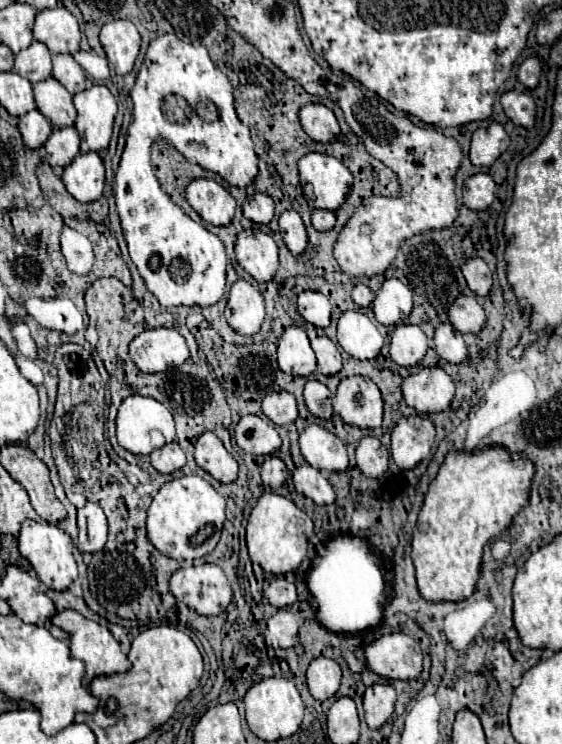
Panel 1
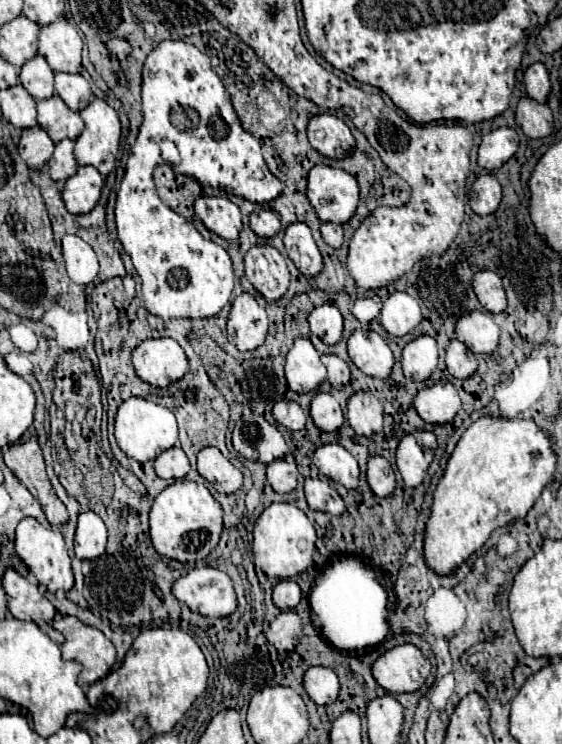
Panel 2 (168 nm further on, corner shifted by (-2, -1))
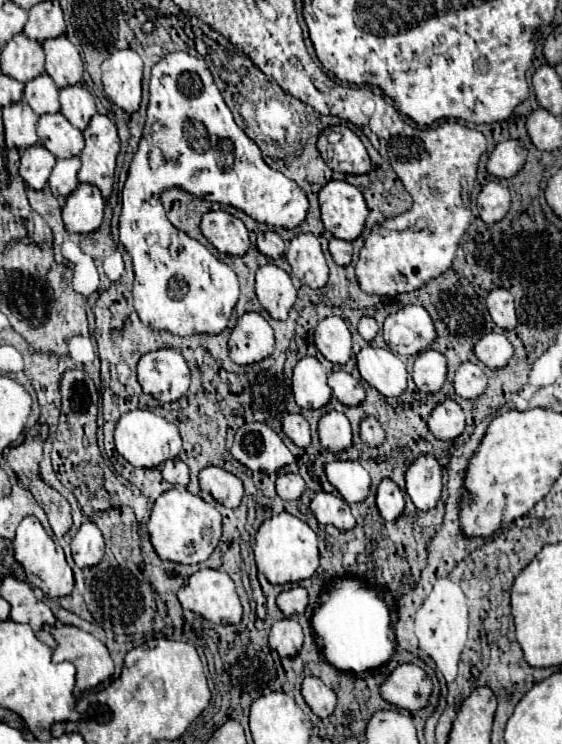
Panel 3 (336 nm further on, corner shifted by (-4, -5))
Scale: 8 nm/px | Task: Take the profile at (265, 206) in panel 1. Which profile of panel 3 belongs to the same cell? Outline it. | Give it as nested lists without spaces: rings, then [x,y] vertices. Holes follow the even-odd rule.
[[[267,231],[257,237],[257,249],[269,259],[279,259],[285,253],[285,243],[275,231]]]

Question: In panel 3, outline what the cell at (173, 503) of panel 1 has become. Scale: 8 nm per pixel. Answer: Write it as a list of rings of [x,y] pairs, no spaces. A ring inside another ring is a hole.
[[[171,487],[157,497],[147,529],[153,549],[161,559],[183,565],[197,565],[203,563],[219,543],[221,515],[213,505],[205,503],[199,495],[189,493],[185,487]]]

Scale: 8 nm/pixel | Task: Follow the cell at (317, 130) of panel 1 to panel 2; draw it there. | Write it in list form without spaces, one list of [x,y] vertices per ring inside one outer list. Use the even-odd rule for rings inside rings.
[[[321,113],[309,119],[307,125],[309,143],[321,153],[331,159],[347,157],[351,149],[355,149],[355,139],[349,127],[331,113]]]

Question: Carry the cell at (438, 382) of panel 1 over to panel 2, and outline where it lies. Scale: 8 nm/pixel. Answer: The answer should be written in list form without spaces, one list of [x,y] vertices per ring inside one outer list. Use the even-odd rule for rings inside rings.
[[[439,379],[431,387],[417,391],[413,407],[425,423],[449,423],[461,409],[461,399],[451,381]]]

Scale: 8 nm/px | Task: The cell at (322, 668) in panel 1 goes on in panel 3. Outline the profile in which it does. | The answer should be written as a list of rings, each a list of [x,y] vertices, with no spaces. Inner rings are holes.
[[[305,677],[301,695],[309,705],[309,709],[321,719],[329,717],[335,711],[335,701],[337,701],[335,693],[317,677]]]

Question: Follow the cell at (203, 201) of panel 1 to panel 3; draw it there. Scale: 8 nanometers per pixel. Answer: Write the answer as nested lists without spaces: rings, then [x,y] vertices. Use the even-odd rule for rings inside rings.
[[[227,211],[205,213],[201,219],[201,233],[219,253],[241,257],[249,251],[247,227]]]

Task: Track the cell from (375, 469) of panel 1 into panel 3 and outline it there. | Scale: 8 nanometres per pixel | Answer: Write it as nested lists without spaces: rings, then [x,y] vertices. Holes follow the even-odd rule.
[[[383,479],[377,489],[377,507],[385,521],[397,521],[405,509],[403,493],[391,479]]]

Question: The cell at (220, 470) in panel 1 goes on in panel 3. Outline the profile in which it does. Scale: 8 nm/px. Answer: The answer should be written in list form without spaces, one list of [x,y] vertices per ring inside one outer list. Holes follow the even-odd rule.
[[[205,467],[199,473],[201,491],[211,493],[211,497],[223,507],[239,507],[243,499],[243,483],[229,471],[221,467]]]

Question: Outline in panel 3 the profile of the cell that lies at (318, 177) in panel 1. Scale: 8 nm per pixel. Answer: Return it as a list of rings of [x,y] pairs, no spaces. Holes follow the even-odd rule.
[[[329,181],[321,193],[321,219],[325,229],[343,241],[355,241],[363,229],[369,209],[361,191],[347,181]]]

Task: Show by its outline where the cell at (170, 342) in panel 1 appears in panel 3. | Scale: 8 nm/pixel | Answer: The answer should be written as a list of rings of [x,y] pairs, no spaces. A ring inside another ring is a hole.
[[[159,349],[141,357],[137,375],[143,391],[161,403],[177,401],[189,389],[189,367],[175,349]]]

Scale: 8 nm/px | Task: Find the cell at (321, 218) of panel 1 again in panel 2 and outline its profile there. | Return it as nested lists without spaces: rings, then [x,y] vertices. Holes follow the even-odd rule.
[[[321,223],[321,235],[327,245],[331,247],[341,247],[343,243],[343,227],[337,223]]]

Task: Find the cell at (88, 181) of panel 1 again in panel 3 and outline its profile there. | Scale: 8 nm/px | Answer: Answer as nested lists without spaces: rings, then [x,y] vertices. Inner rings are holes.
[[[81,183],[77,191],[73,191],[63,207],[63,223],[69,233],[93,233],[103,223],[105,199],[101,191],[93,185]]]

